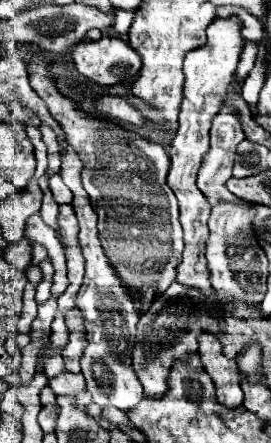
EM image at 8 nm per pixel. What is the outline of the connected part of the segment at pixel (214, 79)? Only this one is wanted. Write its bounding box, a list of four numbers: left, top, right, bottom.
[168,16,244,300]

